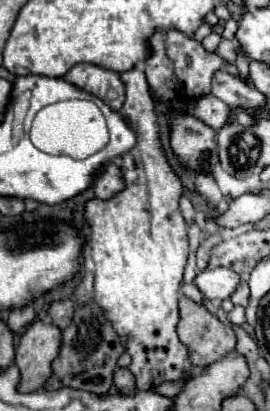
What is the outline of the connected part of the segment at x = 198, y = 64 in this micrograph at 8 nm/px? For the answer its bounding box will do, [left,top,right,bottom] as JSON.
[165,28,227,98]

